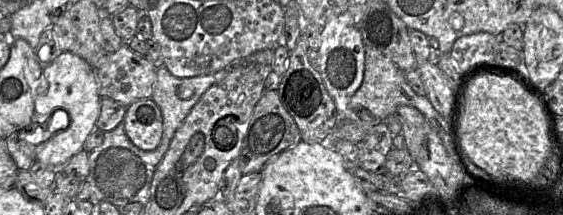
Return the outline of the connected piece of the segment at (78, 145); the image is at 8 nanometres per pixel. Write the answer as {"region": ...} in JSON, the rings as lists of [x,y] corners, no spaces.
{"region":[[[62,52],[52,63],[44,67],[43,76],[48,82],[48,90],[35,98],[31,122],[46,124],[57,109],[66,111],[69,119],[66,129],[56,132],[48,141],[36,146],[36,160],[48,166],[59,167],[83,149],[86,139],[96,128],[101,96],[96,70],[72,52]]]}

